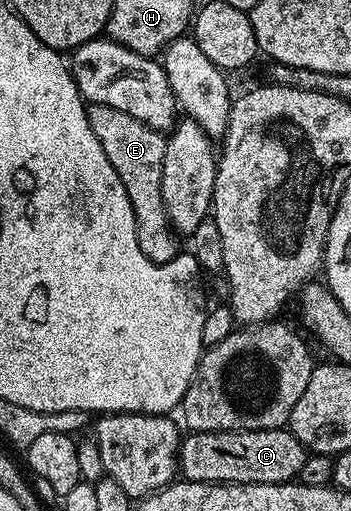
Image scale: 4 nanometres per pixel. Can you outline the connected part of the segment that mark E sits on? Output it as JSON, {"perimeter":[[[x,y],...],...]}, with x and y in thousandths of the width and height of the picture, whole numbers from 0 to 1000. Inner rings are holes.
{"perimeter":[[[254,204],[248,217],[254,245],[271,270],[282,270],[282,286],[293,286],[293,301],[305,301],[305,317],[328,325],[328,341],[339,341],[373,387],[396,489],[407,489],[413,503],[444,517],[487,513],[510,499],[510,470],[481,442],[476,411],[464,403],[464,294],[473,268],[430,254],[430,247],[396,239],[396,231],[373,231],[373,223],[316,207]]]}

